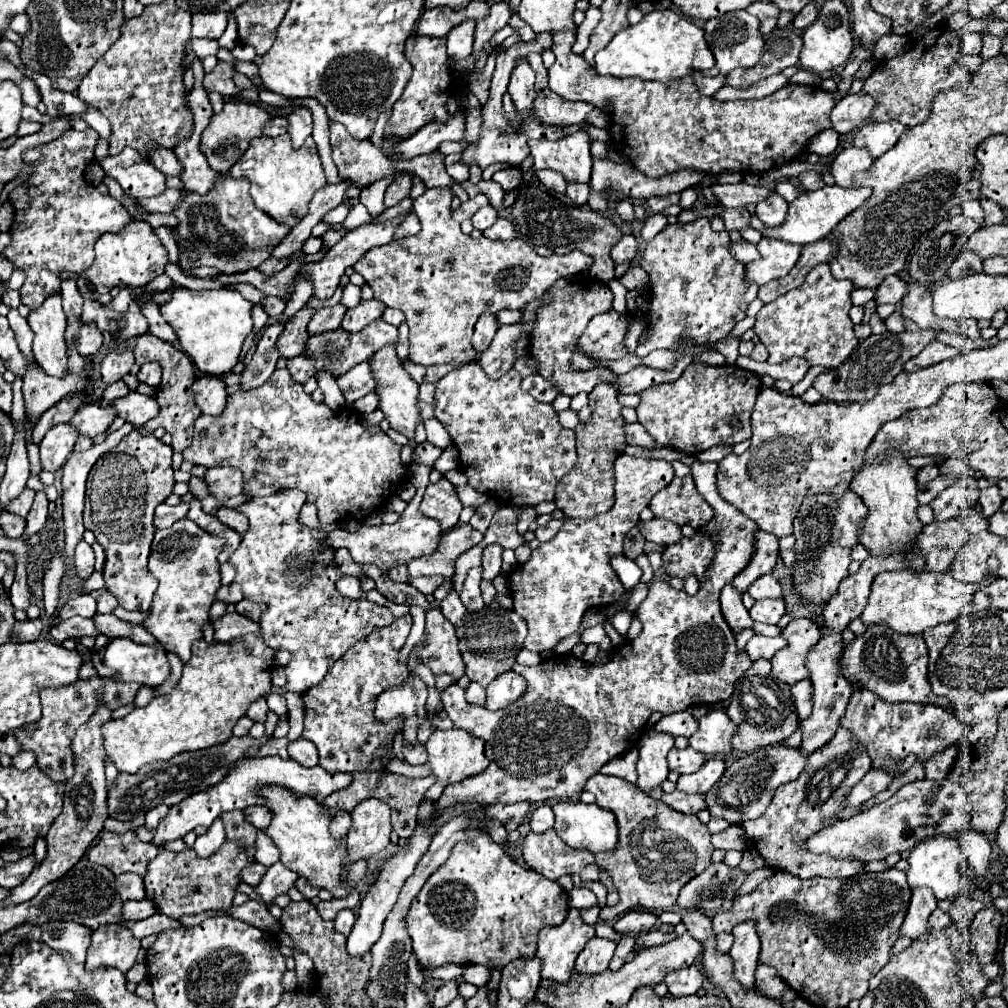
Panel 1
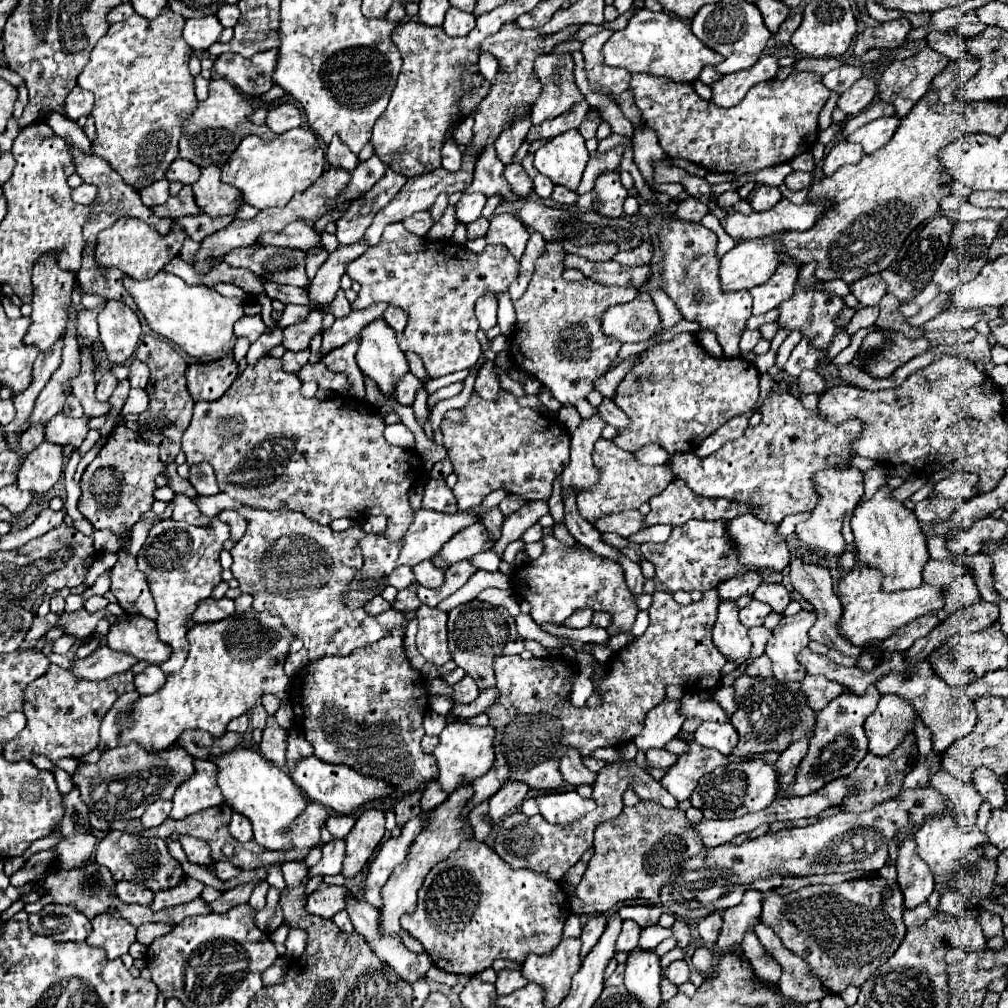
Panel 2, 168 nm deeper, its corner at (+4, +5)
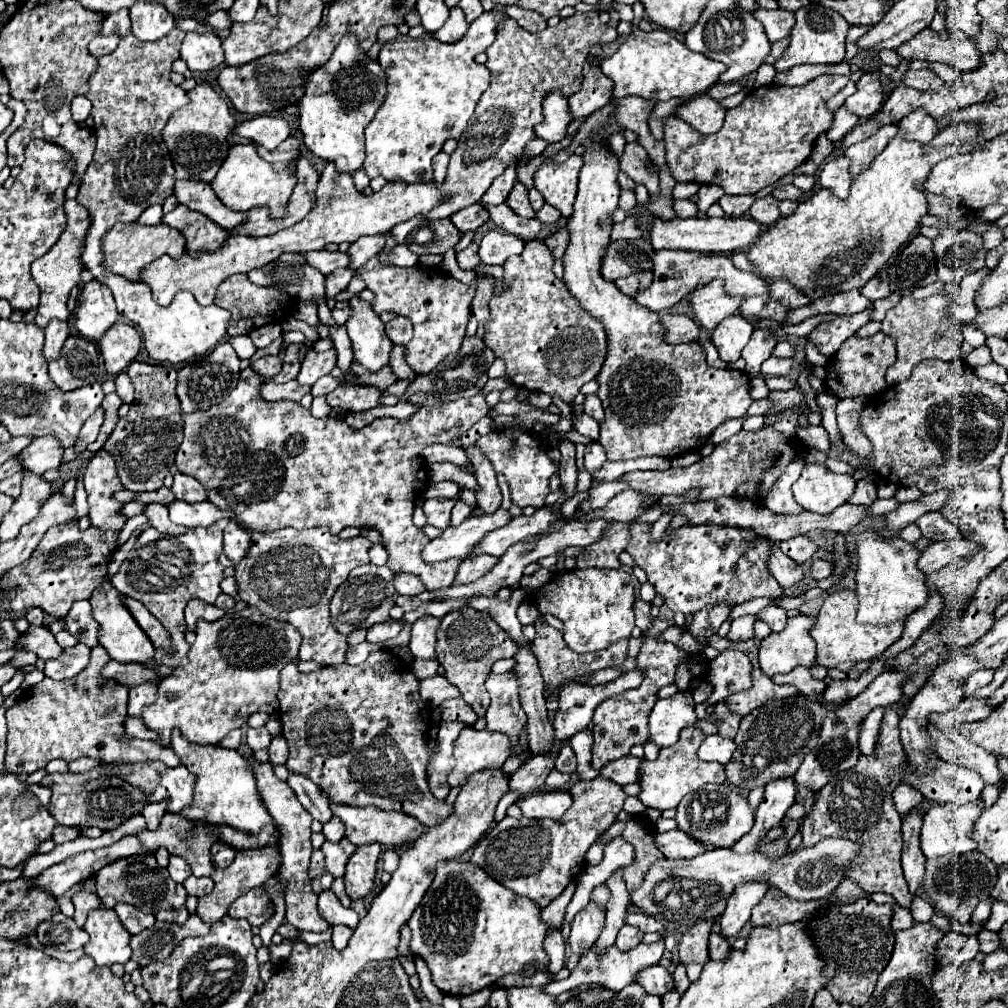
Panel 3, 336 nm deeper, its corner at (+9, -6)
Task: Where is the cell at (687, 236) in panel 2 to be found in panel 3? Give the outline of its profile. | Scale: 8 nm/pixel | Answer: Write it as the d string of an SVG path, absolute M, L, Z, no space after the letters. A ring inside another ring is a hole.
M731 314L723 318L711 334L711 342L715 344L719 358L725 362L735 362L741 356L741 350L749 342L753 334L753 324L745 320L741 314Z

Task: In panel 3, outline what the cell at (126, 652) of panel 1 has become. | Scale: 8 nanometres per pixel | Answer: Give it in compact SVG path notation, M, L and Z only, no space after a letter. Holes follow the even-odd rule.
M111 582L101 584L89 598L91 606L93 606L93 616L99 622L101 630L99 630L99 644L107 650L111 660L123 662L123 664L149 664L153 660L153 644L151 640L141 632L139 624L129 616L129 610L121 604L119 600L119 592L111 586Z

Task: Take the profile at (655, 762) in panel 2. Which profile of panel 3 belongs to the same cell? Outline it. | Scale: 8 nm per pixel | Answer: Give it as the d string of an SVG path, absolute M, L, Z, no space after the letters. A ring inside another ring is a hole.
M623 756L619 760L613 760L613 764L607 764L601 768L601 776L617 782L617 784L629 784L629 782L639 782L641 778L641 762L643 758L633 758L633 756Z

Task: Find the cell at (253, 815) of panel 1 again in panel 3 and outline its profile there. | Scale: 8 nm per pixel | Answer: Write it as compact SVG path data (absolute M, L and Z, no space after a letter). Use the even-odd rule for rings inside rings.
M219 840L217 844L213 844L213 860L217 860L217 864L221 864L221 868L227 868L233 862L235 854L237 854L237 850L227 842Z

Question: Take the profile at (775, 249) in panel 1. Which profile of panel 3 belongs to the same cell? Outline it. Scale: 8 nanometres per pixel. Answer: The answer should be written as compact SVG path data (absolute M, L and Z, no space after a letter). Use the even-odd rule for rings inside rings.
M711 280L705 288L693 292L689 302L697 316L697 322L705 330L713 330L719 320L737 312L741 304L741 296L729 296L725 292L723 280Z

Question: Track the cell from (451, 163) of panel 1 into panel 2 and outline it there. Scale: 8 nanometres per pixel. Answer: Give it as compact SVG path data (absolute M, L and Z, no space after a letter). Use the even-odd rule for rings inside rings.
M448 139L442 147L442 167L448 171L458 171L460 159L462 159L462 153L458 149L458 143L454 139Z

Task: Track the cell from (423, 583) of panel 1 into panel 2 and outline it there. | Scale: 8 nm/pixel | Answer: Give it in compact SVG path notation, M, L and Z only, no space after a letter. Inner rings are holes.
M412 585L412 587L408 587L408 589L404 589L404 591L398 591L398 595L396 595L396 601L394 601L394 609L396 611L402 611L402 613L414 613L416 615L416 609L420 607L422 603L418 601L418 597L416 597L416 585Z

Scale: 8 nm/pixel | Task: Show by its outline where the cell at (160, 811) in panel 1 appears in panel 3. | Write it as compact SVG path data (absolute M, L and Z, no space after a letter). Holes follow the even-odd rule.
M155 802L155 804L149 804L145 810L143 810L143 816L147 820L147 830L157 830L157 826L161 824L161 816L165 814L165 804L163 802Z

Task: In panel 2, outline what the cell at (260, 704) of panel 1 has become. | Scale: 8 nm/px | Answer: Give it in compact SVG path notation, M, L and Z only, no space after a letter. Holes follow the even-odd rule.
M256 705L254 709L252 709L252 713L250 713L250 721L252 721L252 727L256 727L256 729L264 729L266 727L266 717L268 717L268 713L262 709L262 705Z

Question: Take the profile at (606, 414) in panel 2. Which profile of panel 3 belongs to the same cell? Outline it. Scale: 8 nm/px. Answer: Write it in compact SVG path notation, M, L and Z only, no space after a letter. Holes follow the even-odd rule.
M589 394L589 396L587 396L587 400L585 400L583 408L585 408L585 414L593 416L593 418L595 418L599 424L601 424L601 420L605 420L603 404L601 404L601 400L599 400L595 394Z

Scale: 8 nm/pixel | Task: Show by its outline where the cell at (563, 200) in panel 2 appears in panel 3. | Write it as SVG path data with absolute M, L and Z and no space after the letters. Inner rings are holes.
M545 204L539 212L537 212L537 218L541 220L541 222L547 222L547 224L553 224L553 222L557 222L559 218L561 218L561 212L557 210L557 208L553 208L551 204Z

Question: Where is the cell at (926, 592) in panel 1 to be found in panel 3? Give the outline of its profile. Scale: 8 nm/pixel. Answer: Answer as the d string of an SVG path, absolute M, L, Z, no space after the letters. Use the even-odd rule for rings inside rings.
M837 590L831 592L827 596L827 600L823 602L823 608L817 616L817 624L811 630L811 638L817 644L817 658L815 664L821 664L825 668L839 668L839 670L849 670L853 668L857 662L865 662L871 660L875 656L881 656L891 644L895 644L905 628L905 618L891 622L891 624L857 624L855 614L857 614L857 592L855 590Z

